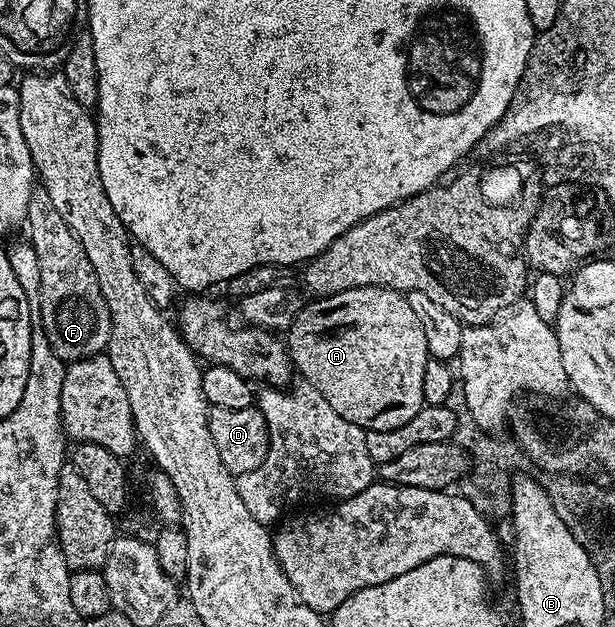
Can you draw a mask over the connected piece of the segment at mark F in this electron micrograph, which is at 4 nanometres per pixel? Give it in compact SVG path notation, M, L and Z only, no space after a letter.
M44 187L34 188L24 224L29 225L27 240L35 247L35 256L39 258L39 303L43 315L43 331L47 335L47 343L51 343L51 351L55 351L55 355L59 355L59 359L66 363L104 354L109 347L113 326L107 299L103 299L103 291L99 291L99 279L91 267L91 259L87 259L87 251L83 251L71 227L67 227L67 219L55 211L55 203L51 203L51 195L47 195Z

